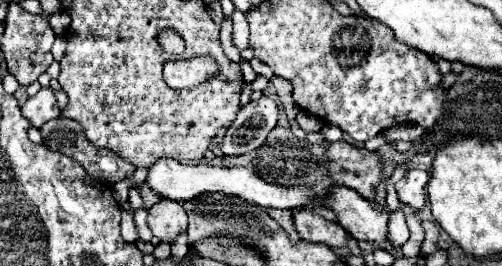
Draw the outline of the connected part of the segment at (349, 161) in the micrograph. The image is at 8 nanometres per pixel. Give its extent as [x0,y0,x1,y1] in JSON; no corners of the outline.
[328,140,382,202]

